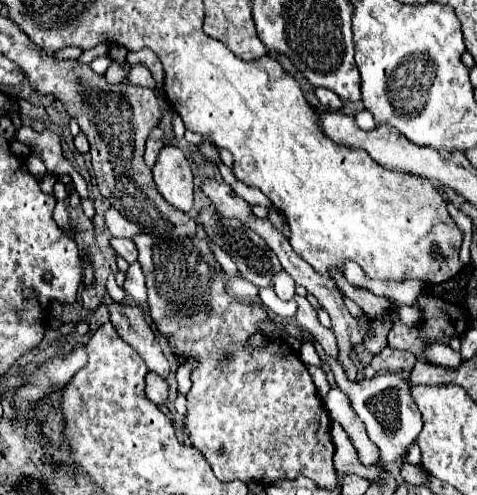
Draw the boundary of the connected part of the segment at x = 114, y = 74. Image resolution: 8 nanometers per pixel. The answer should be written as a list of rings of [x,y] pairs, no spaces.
[[[112,62],[110,68],[108,68],[108,72],[104,74],[104,78],[106,78],[106,82],[110,82],[110,84],[120,84],[120,82],[128,76],[128,70],[130,70],[130,64],[120,66],[120,64]]]

